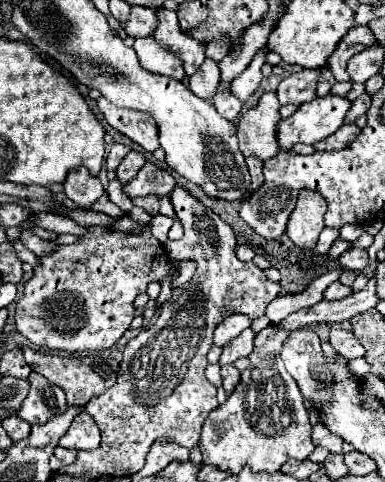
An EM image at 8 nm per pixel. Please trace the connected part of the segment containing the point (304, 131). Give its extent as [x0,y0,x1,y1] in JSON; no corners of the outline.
[277,97,351,151]

